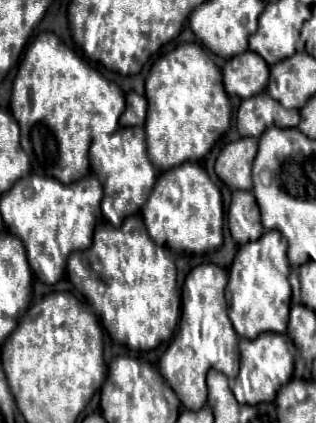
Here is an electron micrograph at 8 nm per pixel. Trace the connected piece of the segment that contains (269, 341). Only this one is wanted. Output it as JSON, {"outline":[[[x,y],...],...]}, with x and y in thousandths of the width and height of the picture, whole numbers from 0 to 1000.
{"outline":[[[829,787],[804,806],[756,806],[759,868],[753,891],[741,901],[741,939],[753,953],[778,957],[816,957],[816,953],[854,953],[873,943],[873,924],[924,896],[930,877],[934,818],[902,790]]]}

